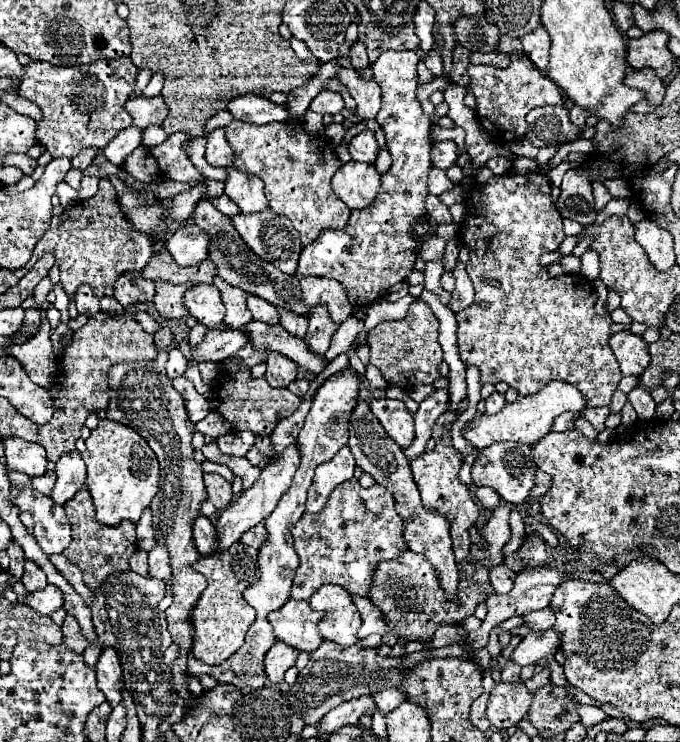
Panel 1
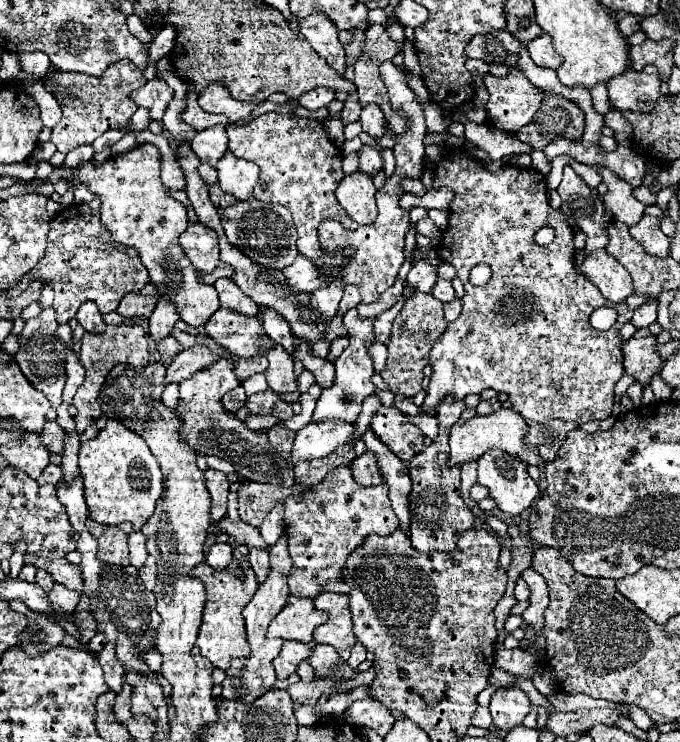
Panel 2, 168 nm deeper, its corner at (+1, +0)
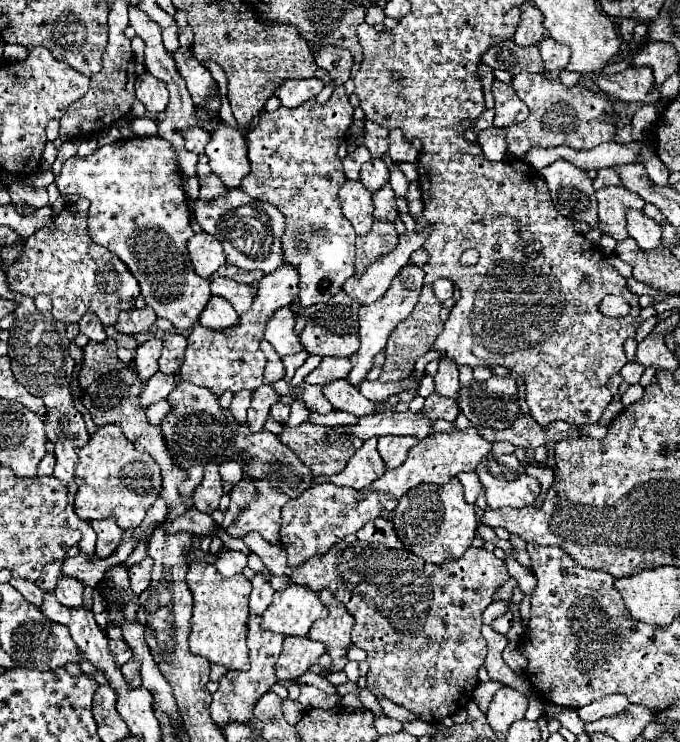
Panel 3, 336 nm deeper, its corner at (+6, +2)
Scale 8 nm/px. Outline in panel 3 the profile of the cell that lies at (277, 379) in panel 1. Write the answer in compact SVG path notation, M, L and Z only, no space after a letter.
M261 340L261 350L263 350L265 356L267 356L267 366L265 366L263 382L265 382L265 384L273 384L273 382L277 382L277 380L281 380L281 378L285 376L283 362L281 362L281 358L275 354L273 346L271 346L267 340Z

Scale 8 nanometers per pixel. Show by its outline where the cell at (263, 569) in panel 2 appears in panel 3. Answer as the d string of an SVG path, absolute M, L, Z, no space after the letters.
M269 572L267 574L257 574L253 578L253 592L251 592L251 616L261 616L267 606L271 604L271 596L273 596L273 588L271 584L267 582L267 576L271 576Z

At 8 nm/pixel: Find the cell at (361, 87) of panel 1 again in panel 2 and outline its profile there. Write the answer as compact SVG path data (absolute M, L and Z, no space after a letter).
M366 104L360 114L360 124L364 132L368 132L374 138L380 138L384 134L384 124L386 124L382 108L376 104Z

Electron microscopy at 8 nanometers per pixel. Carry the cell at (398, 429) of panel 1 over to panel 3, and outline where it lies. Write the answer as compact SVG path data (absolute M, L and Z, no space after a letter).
M379 438L379 454L387 468L397 468L405 462L407 452L411 446L415 446L417 438Z

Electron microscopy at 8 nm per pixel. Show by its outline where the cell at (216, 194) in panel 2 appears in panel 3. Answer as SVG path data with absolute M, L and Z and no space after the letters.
M215 174L201 176L201 178L199 178L199 184L201 184L201 198L207 198L207 200L229 192L229 188L227 188L227 186L221 182L221 178L215 176Z

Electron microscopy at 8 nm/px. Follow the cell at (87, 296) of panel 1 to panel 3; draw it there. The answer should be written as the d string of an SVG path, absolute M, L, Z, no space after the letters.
M85 314L81 318L81 322L79 322L79 330L81 330L81 334L85 334L93 342L107 340L107 334L103 330L103 324L99 322L99 318L95 318L95 314Z

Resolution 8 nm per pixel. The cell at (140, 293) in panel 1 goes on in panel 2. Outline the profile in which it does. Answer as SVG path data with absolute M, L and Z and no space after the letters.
M128 292L120 306L118 306L118 314L122 314L124 318L134 318L134 316L146 316L150 318L152 310L156 306L156 298L154 296L144 296L138 292Z

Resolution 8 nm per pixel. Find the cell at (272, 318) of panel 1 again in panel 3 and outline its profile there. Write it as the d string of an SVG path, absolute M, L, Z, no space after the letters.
M285 306L281 310L277 310L273 314L273 318L267 322L267 330L265 330L265 340L275 348L275 352L279 356L287 356L287 354L297 354L301 348L299 336L295 332L295 312L291 310L291 306Z

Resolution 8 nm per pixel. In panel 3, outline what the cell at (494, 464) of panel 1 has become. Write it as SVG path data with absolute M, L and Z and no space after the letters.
M487 454L487 458L483 458L475 472L485 488L487 504L493 510L501 510L505 506L511 508L533 506L535 498L541 492L539 480L525 472L515 454L509 456Z

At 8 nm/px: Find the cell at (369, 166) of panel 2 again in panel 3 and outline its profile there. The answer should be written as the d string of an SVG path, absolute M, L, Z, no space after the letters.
M373 158L361 166L361 184L369 192L377 192L389 182L389 168L381 158Z

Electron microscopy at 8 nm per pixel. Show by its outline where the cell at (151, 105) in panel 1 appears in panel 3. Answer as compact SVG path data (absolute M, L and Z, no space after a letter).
M149 72L141 74L137 78L137 84L135 84L135 94L137 98L145 104L145 108L151 112L151 114L159 114L165 110L167 102L169 102L169 92L167 92L167 86L163 80L151 76Z

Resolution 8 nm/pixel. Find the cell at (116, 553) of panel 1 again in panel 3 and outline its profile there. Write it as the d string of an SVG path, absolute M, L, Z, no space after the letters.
M103 518L103 520L95 520L91 522L91 526L95 528L97 532L97 548L95 548L95 554L99 558L107 558L111 556L119 542L121 542L121 536L123 536L123 530L117 526L117 522L113 518Z

